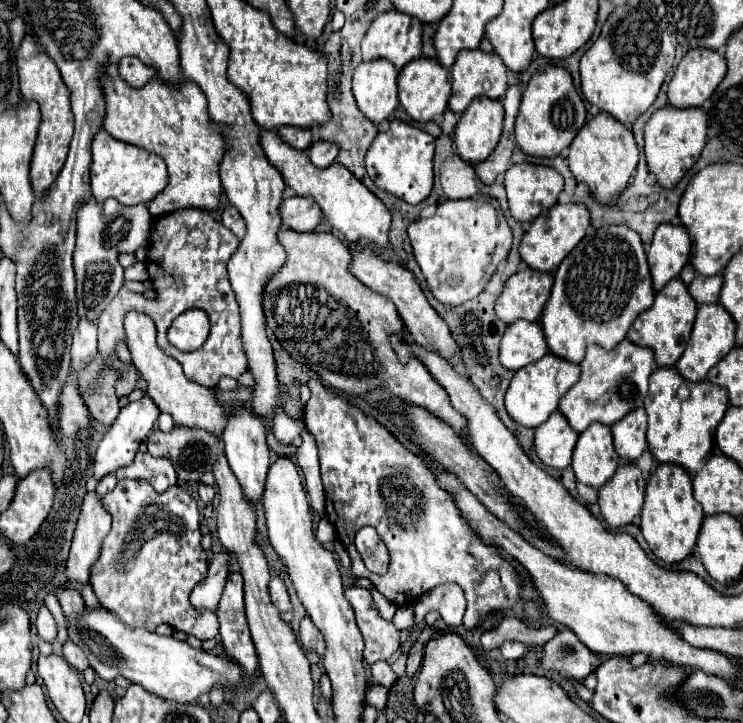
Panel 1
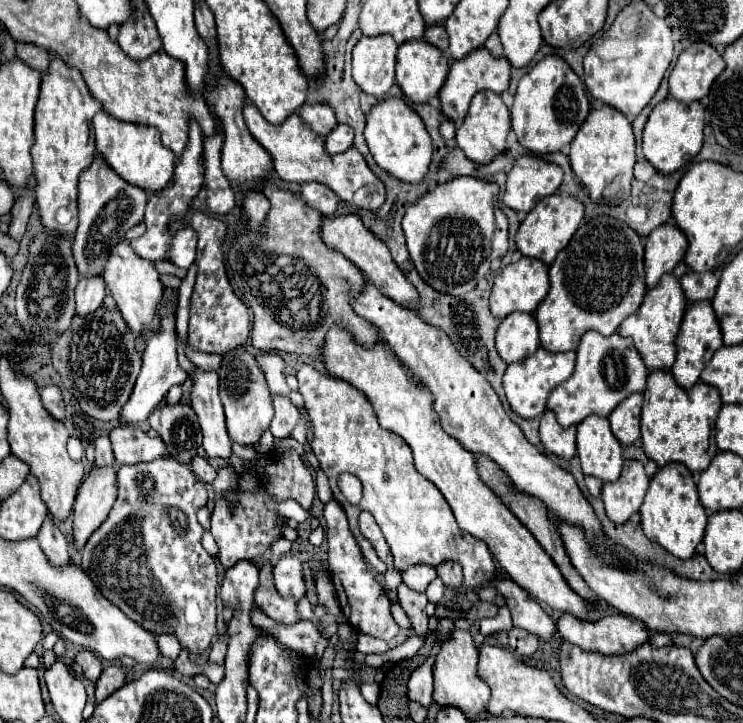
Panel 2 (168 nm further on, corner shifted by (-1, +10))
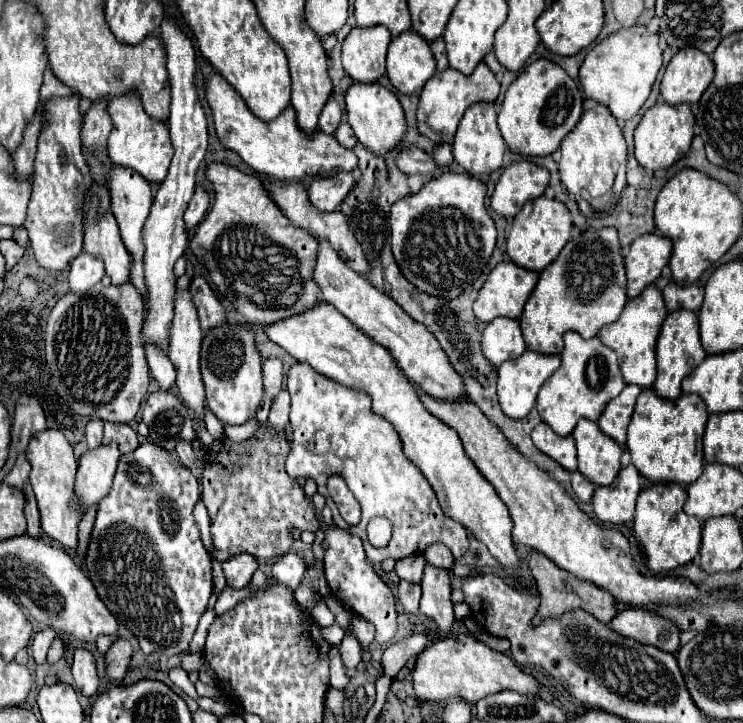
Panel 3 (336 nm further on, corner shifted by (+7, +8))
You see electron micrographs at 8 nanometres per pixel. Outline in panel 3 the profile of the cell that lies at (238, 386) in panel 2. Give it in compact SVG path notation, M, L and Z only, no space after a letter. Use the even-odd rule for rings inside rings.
M230 320L226 328L216 328L202 342L202 380L206 386L206 406L224 426L240 426L256 418L262 402L262 360L250 330Z

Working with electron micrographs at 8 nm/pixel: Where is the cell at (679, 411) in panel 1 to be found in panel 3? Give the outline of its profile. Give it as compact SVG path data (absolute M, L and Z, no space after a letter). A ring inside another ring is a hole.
M644 388L636 400L636 408L628 426L626 448L632 454L632 464L650 482L694 482L704 468L698 456L698 440L706 428L708 410L698 394L682 394L678 400L666 400L654 388Z

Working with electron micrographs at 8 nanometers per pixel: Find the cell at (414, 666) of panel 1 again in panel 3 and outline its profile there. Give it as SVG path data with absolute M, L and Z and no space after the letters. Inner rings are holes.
M402 580L396 586L396 592L398 592L398 600L404 606L404 610L408 614L416 614L418 612L418 602L420 602L420 586Z

